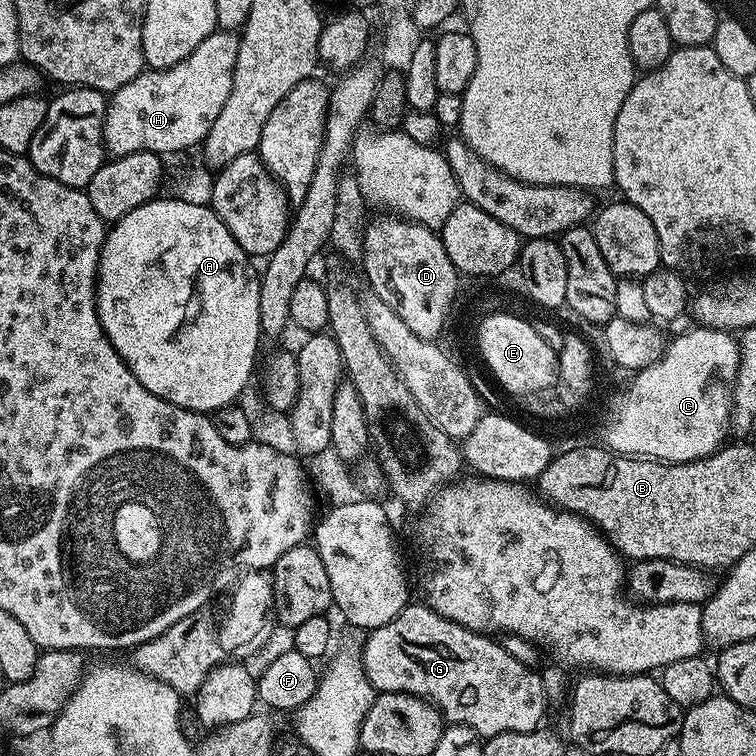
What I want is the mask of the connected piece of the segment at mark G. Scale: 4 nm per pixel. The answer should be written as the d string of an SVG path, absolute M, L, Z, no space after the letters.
M408 603L386 626L378 626L367 633L368 641L362 649L366 678L377 693L408 692L421 696L436 705L448 724L465 724L481 736L489 738L512 732L536 732L544 720L546 697L541 673L527 668L522 662L508 654L499 639L482 632L472 632L458 622L450 622L428 607L427 603Z

